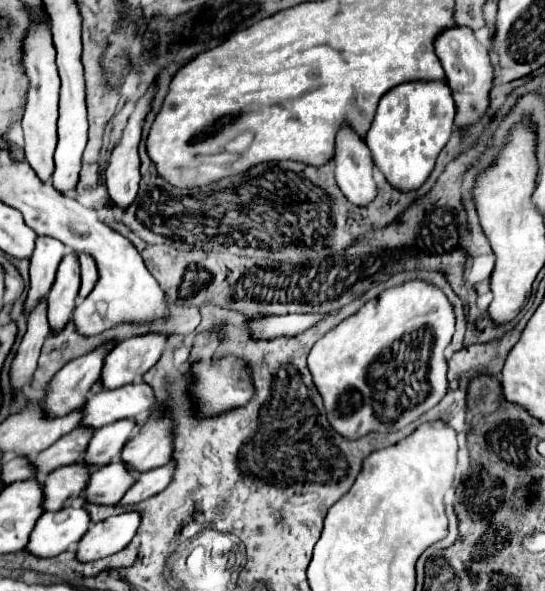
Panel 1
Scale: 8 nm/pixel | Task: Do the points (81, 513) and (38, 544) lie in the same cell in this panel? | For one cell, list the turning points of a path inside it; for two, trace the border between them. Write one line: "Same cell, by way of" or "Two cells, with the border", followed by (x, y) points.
Same cell, by way of (66, 525)

